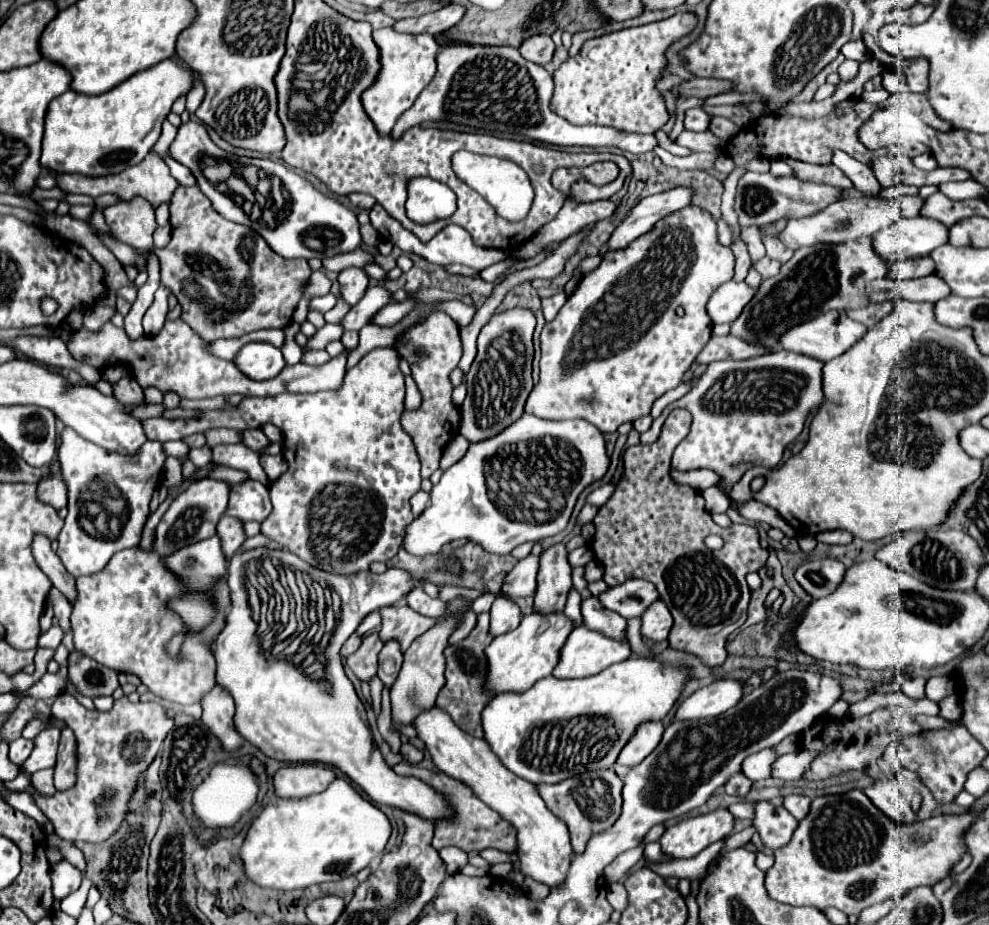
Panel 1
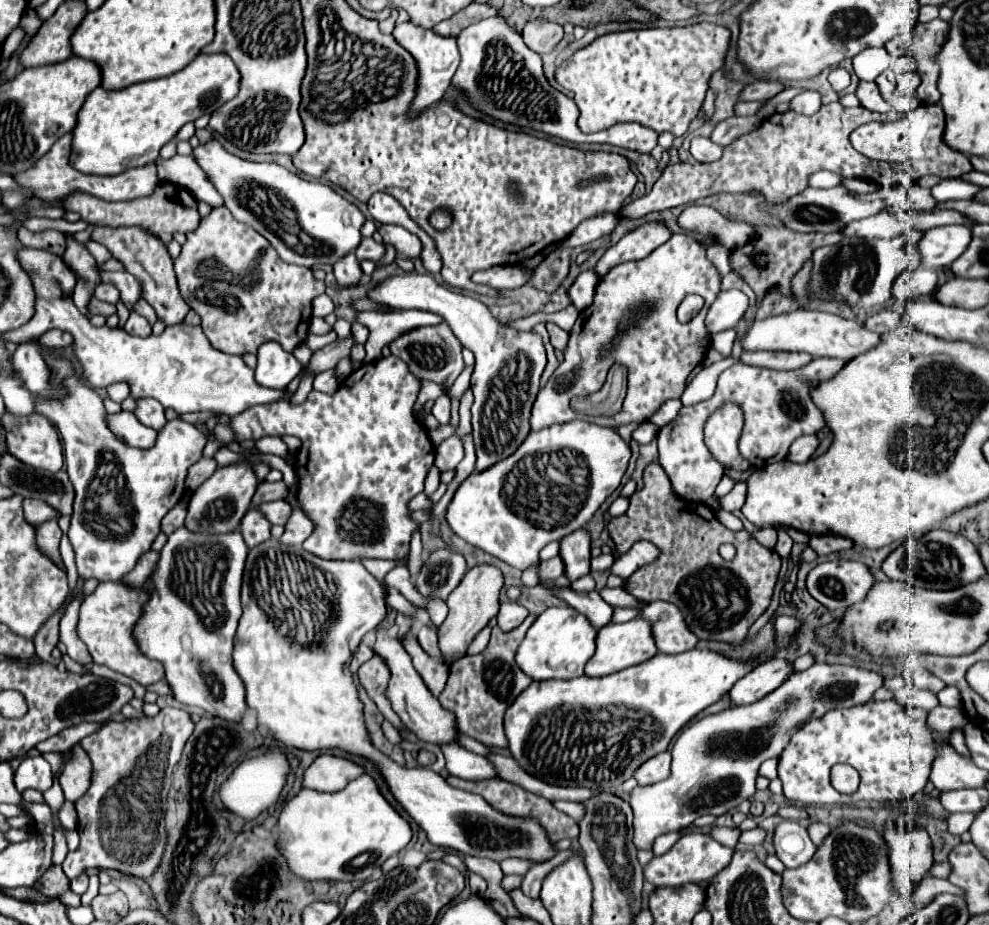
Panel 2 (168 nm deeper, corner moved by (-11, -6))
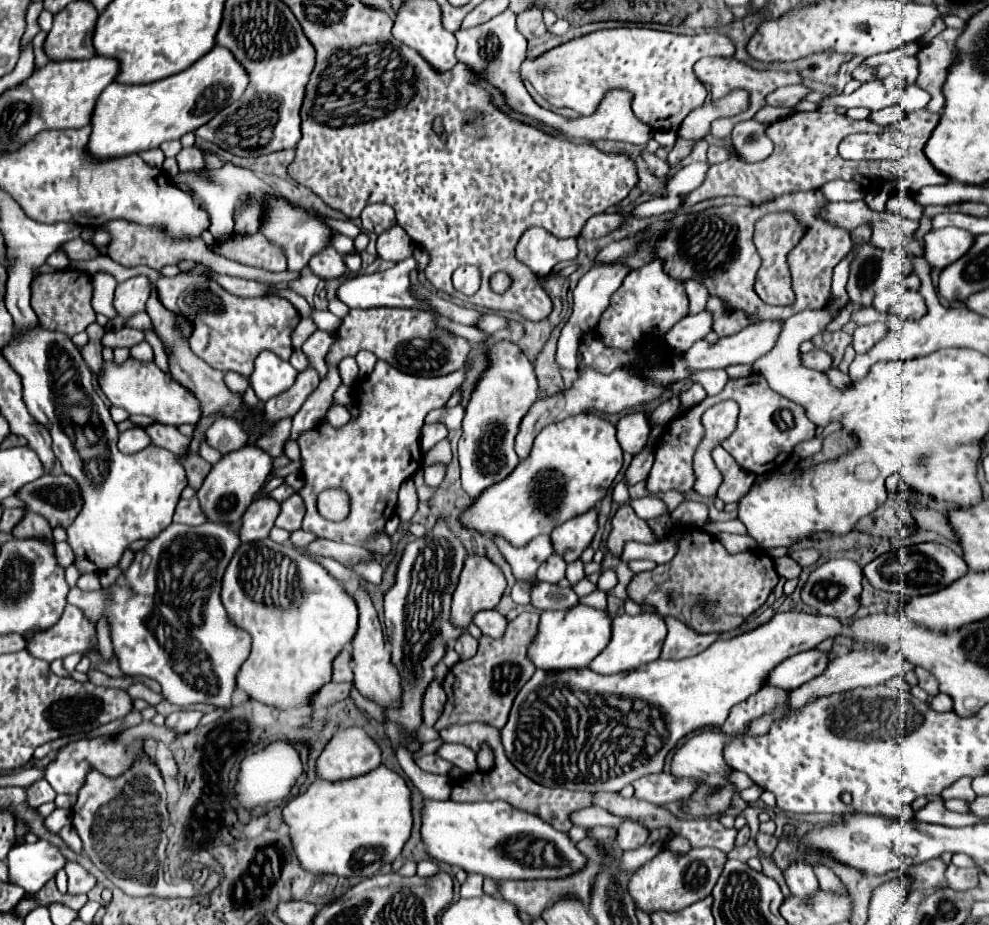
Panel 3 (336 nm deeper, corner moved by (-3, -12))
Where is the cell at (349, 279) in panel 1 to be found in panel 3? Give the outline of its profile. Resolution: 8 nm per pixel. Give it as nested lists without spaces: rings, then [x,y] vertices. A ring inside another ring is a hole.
[[[326,247],[326,251],[322,251],[322,255],[314,255],[312,261],[308,263],[308,267],[324,281],[330,279],[338,279],[344,275],[346,265],[344,265],[344,257],[334,249],[334,247]]]

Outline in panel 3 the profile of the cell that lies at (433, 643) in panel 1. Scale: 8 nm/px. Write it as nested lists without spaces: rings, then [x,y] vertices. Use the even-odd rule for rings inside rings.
[[[472,555],[466,559],[460,573],[460,583],[452,595],[450,621],[454,627],[468,629],[472,615],[484,609],[494,609],[506,589],[502,571],[486,557]]]

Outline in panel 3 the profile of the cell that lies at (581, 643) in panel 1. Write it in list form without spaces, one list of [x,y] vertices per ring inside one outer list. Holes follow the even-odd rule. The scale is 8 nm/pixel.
[[[642,613],[642,615],[620,615],[612,621],[612,637],[604,651],[588,665],[594,673],[600,675],[614,675],[622,671],[638,669],[650,661],[656,661],[660,657],[660,649],[666,637],[666,625],[664,619],[658,613]]]

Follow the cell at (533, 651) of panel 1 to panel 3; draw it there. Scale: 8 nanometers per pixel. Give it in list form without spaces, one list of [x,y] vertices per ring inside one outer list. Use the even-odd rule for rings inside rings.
[[[588,605],[574,607],[570,611],[542,611],[538,633],[528,645],[528,659],[542,671],[566,671],[582,669],[606,647],[610,639],[610,615],[596,611]]]

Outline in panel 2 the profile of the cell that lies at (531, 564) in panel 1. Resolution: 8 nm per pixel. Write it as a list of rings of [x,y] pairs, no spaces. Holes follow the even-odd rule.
[[[552,557],[552,559],[540,563],[540,579],[554,581],[560,575],[564,575],[564,561],[560,557]]]

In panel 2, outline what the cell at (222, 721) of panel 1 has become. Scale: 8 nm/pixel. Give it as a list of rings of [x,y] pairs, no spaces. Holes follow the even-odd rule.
[[[184,527],[176,529],[160,551],[152,585],[144,587],[150,599],[134,627],[140,653],[164,665],[172,695],[184,705],[202,707],[226,721],[242,721],[246,711],[244,685],[232,667],[246,555],[248,547],[240,531],[208,537]]]

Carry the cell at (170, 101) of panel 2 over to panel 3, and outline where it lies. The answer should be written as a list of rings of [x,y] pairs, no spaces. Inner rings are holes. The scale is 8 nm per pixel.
[[[212,47],[186,71],[144,87],[124,87],[112,83],[100,93],[92,111],[92,133],[86,153],[92,159],[118,159],[160,147],[170,139],[180,139],[184,133],[196,131],[200,125],[208,123],[218,111],[226,107],[226,103],[240,99],[246,85],[246,71],[224,47]]]

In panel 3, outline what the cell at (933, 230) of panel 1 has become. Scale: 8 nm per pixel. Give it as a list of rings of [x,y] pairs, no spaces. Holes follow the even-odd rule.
[[[946,227],[946,229],[932,229],[924,237],[924,259],[938,269],[948,267],[956,259],[960,259],[968,247],[972,245],[972,235],[964,229]]]

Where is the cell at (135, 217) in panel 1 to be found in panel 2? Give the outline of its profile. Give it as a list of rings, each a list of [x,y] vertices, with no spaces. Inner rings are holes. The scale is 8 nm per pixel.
[[[96,227],[90,235],[92,241],[102,243],[114,259],[118,259],[124,269],[132,275],[136,275],[142,281],[142,289],[144,289],[144,299],[154,307],[158,319],[164,325],[180,325],[184,323],[184,317],[188,315],[190,307],[184,303],[184,299],[178,293],[178,283],[176,283],[176,275],[174,275],[174,267],[172,267],[172,257],[168,255],[166,245],[162,245],[160,239],[152,237],[150,233],[144,233],[144,229],[138,227],[118,227],[118,229],[110,229],[110,227]]]

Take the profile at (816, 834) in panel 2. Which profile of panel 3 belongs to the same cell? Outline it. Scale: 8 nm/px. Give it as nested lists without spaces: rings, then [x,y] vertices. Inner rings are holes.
[[[816,863],[816,865],[814,865],[814,873],[816,873],[822,889],[826,889],[826,891],[842,891],[840,879],[834,875],[834,871],[832,871],[828,865]]]

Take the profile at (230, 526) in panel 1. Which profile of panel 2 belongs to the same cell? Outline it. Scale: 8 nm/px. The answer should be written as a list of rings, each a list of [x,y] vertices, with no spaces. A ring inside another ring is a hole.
[[[250,507],[240,523],[240,533],[242,533],[248,549],[266,541],[270,537],[270,527],[272,527],[270,521],[256,507]]]

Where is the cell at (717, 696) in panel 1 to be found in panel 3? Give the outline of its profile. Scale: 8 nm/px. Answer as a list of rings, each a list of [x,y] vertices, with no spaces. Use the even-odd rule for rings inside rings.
[[[816,649],[798,653],[782,661],[776,669],[772,669],[766,679],[766,685],[792,691],[802,683],[806,683],[808,679],[814,679],[818,671],[826,667],[826,663],[828,663],[828,653],[820,653]]]

